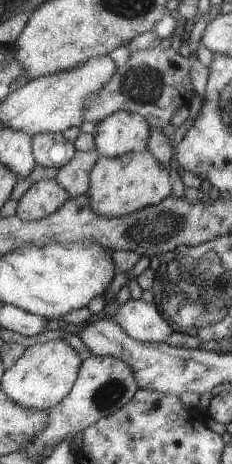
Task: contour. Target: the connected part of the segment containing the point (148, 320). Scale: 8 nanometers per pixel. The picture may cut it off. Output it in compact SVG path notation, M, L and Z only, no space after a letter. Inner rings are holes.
M127 299L111 314L110 320L120 326L125 334L138 341L164 343L165 338L172 332L170 326L159 316L157 308L155 308L152 301L144 301L142 299Z

